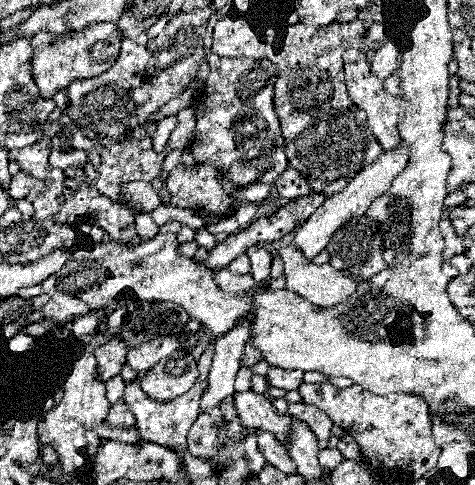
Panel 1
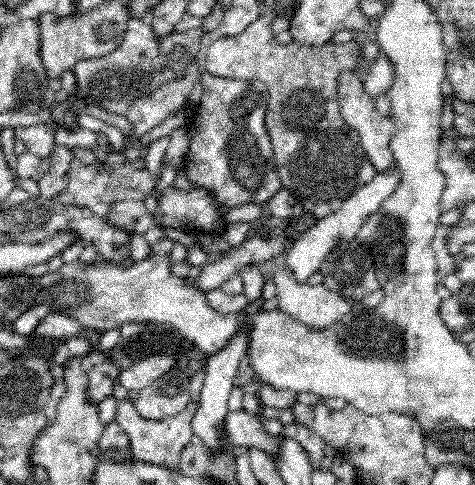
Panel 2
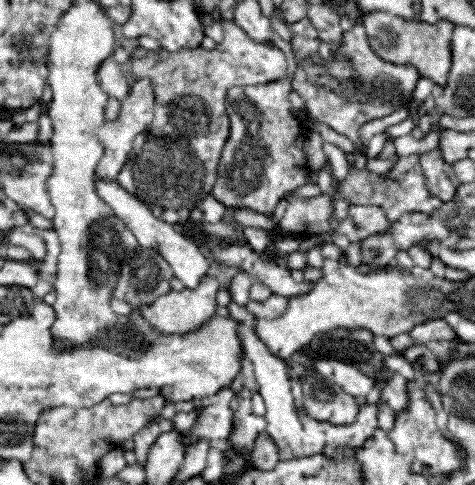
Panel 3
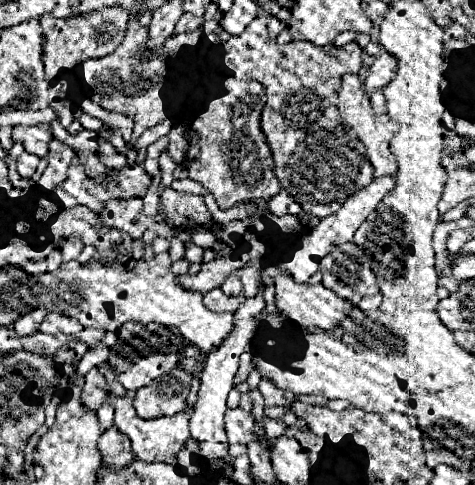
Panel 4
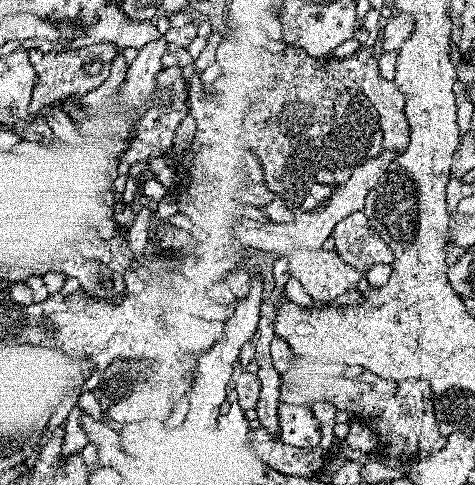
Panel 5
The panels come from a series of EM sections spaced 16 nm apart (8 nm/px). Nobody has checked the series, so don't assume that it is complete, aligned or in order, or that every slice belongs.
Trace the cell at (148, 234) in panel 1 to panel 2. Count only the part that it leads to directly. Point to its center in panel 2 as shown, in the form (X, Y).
(140, 249)

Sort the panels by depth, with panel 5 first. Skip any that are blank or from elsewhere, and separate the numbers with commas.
5, 4, 3, 2, 1

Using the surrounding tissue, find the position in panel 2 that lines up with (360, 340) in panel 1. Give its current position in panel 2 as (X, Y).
(353, 360)

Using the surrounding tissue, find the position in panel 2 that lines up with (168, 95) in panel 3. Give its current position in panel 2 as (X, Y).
(324, 89)

